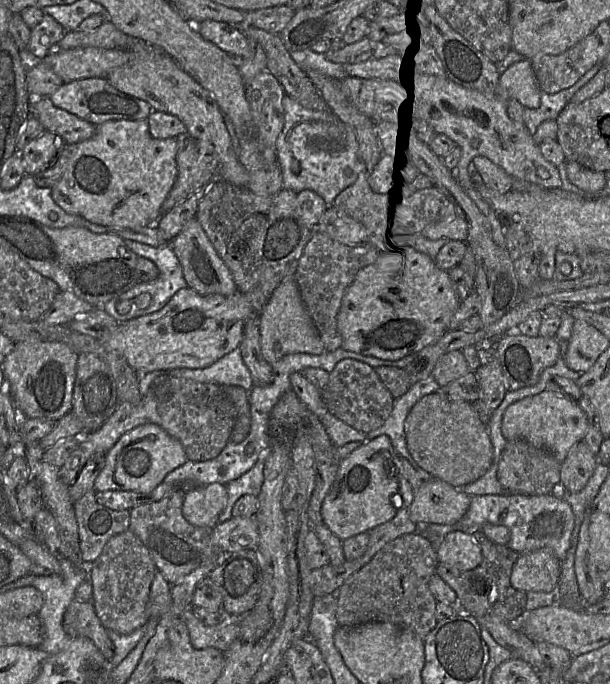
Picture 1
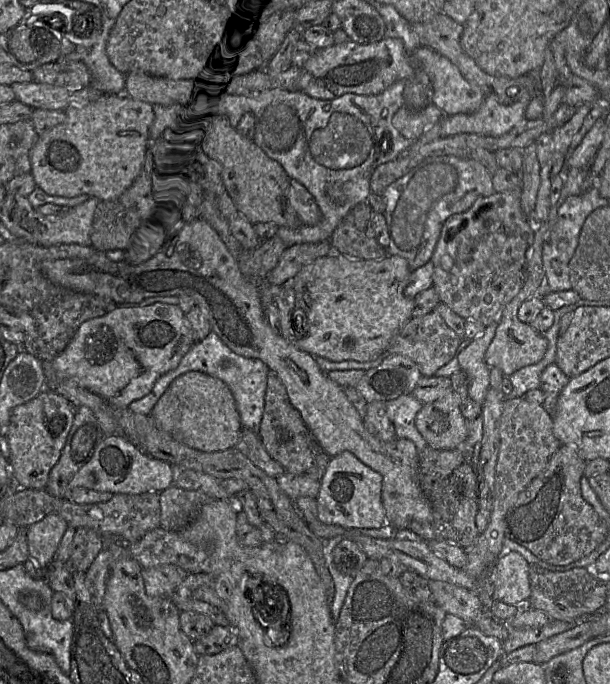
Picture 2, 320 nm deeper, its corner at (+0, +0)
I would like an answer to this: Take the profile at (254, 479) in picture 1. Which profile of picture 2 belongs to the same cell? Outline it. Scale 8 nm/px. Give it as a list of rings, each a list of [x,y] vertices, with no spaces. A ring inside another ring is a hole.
[[[212,329],[201,342],[191,347],[177,368],[160,376],[152,391],[145,397],[133,401],[129,408],[135,413],[150,415],[152,409],[172,382],[190,371],[200,371],[225,382],[234,396],[243,428],[250,429],[259,435],[265,407],[267,379],[271,370],[260,359],[243,357],[233,352]]]

